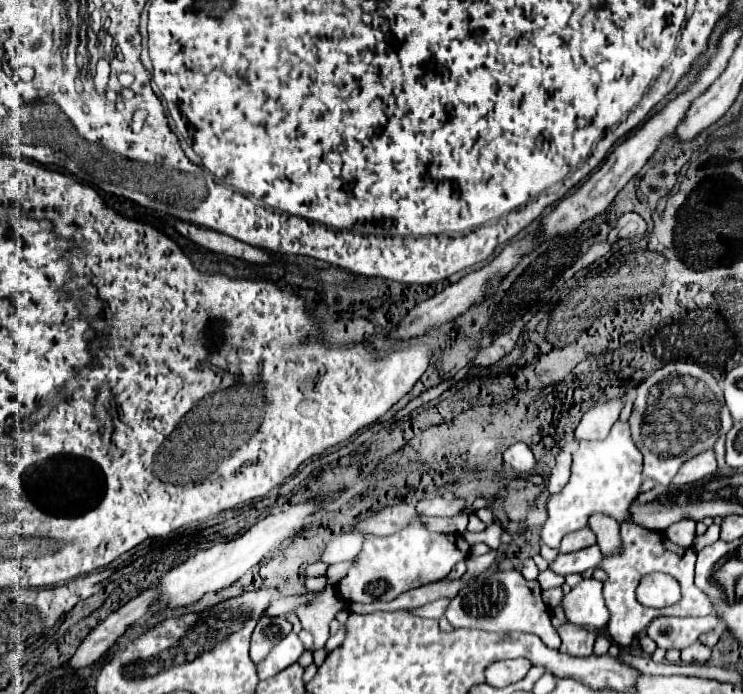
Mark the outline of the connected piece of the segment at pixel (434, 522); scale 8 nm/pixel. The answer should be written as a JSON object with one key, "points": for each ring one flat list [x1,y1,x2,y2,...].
{"points":[[423,516,421,520,425,526,429,526,429,530,439,530,445,534,463,534,467,528,467,516,453,516,453,518,427,518]]}

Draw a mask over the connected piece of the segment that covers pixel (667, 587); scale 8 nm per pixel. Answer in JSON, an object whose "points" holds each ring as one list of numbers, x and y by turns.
{"points":[[647,574,637,586,637,600,645,606,669,606,679,600,679,584,661,574]]}

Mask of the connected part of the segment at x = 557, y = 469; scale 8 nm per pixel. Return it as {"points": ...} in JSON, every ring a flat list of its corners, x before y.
{"points":[[559,452,555,458,555,466,551,468,549,480,547,480,547,490,551,494,561,492,561,488,567,484,571,472,571,454,569,452]]}

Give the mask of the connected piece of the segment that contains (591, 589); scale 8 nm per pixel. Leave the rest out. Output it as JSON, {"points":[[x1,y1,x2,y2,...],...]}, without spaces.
{"points":[[595,578,579,582,569,594,565,594,561,604,565,606,565,614,571,624,603,626,609,620,609,610,603,598,603,582]]}

